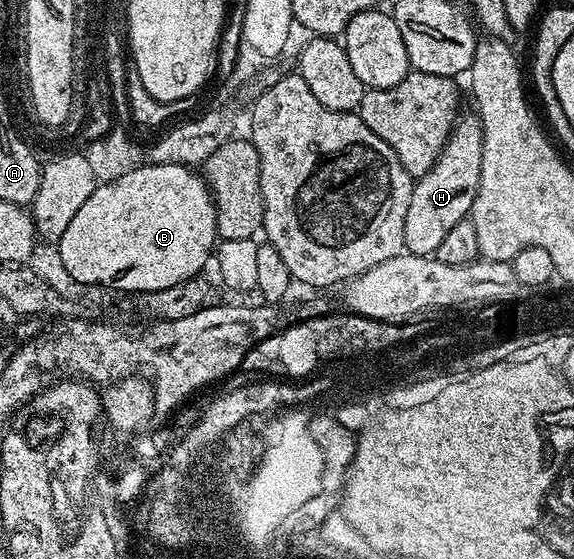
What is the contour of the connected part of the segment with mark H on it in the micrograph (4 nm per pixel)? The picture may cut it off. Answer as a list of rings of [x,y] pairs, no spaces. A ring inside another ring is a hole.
[[[460,115],[453,129],[453,135],[447,142],[442,154],[437,158],[434,166],[414,181],[411,197],[409,198],[409,210],[405,210],[405,234],[403,235],[403,247],[408,253],[415,256],[434,257],[437,246],[441,246],[445,234],[457,226],[457,222],[468,219],[470,208],[476,207],[475,195],[481,178],[481,154],[483,153],[483,127],[479,124],[478,115]]]

